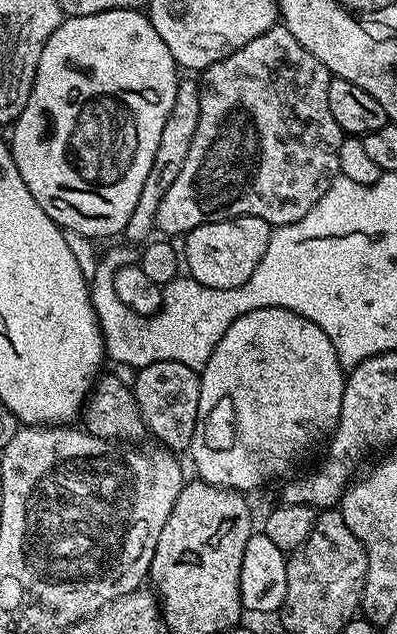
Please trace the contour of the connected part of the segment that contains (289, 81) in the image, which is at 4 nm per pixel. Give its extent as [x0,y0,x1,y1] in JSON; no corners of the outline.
[155,42,343,237]

